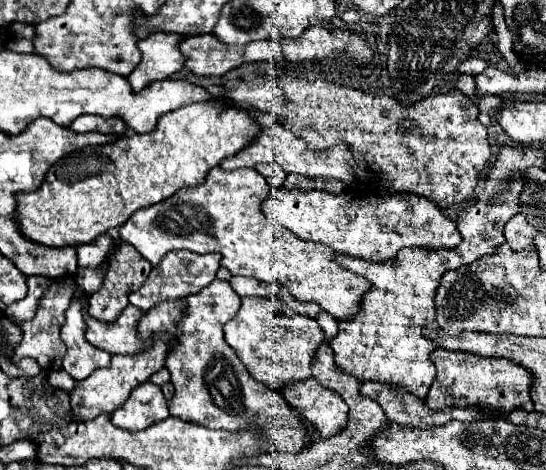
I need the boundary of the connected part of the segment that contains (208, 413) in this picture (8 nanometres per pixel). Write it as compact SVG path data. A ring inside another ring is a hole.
M214 279L214 283L204 287L198 295L186 297L186 301L186 315L182 317L182 323L178 323L182 331L178 347L174 347L166 359L166 369L172 375L170 383L174 385L174 397L168 401L170 415L208 429L242 431L260 427L268 437L264 449L274 453L300 453L310 447L312 439L306 425L290 409L280 391L274 393L274 389L252 379L238 355L224 341L222 327L240 307L240 297L234 295L230 283Z

